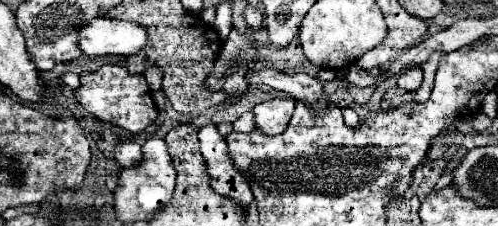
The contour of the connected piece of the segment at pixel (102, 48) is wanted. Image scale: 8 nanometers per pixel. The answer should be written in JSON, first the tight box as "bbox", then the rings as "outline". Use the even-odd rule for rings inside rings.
{"bbox":[79,18,147,56],"outline":[[[93,18],[79,30],[79,50],[93,56],[129,56],[147,42],[147,30],[133,22]]]}

